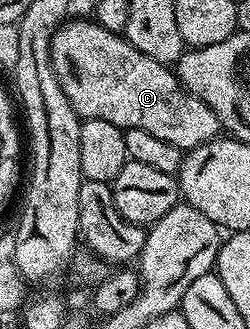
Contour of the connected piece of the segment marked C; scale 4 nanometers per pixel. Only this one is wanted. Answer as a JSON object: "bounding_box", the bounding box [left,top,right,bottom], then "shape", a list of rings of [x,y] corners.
{"bounding_box":[52,19,221,150],"shape":[[[91,19],[70,20],[56,29],[52,36],[52,68],[76,115],[84,120],[102,118],[125,130],[141,128],[146,134],[154,134],[154,138],[162,138],[162,142],[170,142],[170,146],[181,150],[196,148],[221,135],[220,119],[214,110],[188,91],[171,67],[154,62],[154,58],[139,52],[120,32],[106,30]]]}

